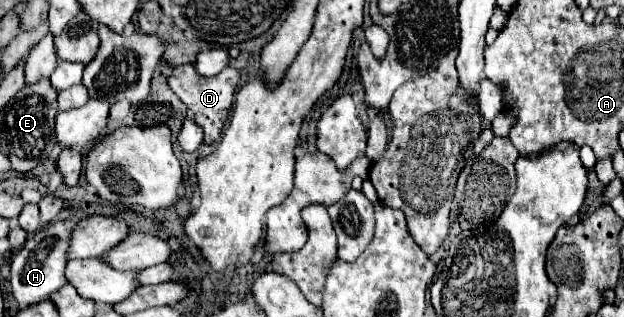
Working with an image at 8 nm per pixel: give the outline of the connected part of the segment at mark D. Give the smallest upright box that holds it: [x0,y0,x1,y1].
[169,64,241,144]

